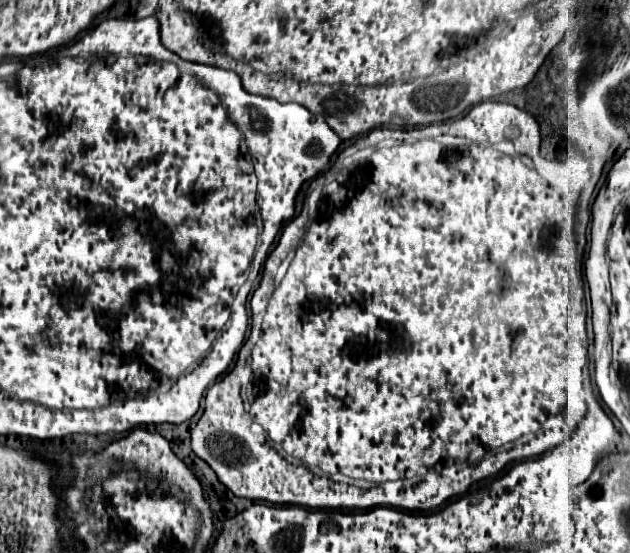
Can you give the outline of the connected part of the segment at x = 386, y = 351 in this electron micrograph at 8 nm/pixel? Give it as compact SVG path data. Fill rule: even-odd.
M487 100L483 104L477 104L475 108L471 108L471 112L455 122L447 122L447 124L433 124L433 126L427 126L427 128L419 128L415 132L407 132L407 130L391 130L391 128L375 128L371 130L369 136L360 136L356 138L355 144L345 148L339 158L335 160L335 164L323 174L327 182L327 186L323 188L323 198L319 202L319 212L317 212L317 218L311 222L309 230L303 234L303 240L299 242L299 248L295 248L295 256L287 268L287 274L283 276L281 284L275 288L273 296L269 298L269 304L267 304L267 312L263 316L263 324L261 324L261 336L259 340L255 342L253 350L251 350L251 368L253 368L253 376L251 376L251 386L249 386L249 404L251 404L251 412L249 416L253 418L253 422L261 424L263 430L267 432L269 436L269 442L275 442L279 444L289 456L283 456L281 452L275 452L275 448L271 444L267 444L267 436L257 436L251 432L251 420L247 420L247 412L243 410L243 400L241 400L241 372L247 368L247 360L249 360L249 354L245 356L243 352L239 352L239 360L235 364L235 368L223 378L219 380L215 386L209 388L207 396L205 396L205 412L203 416L199 418L193 434L191 434L191 448L193 452L205 460L217 474L217 478L235 494L235 496L241 496L241 498L249 498L249 500L267 500L267 502L273 502L273 504L295 504L295 506L307 506L307 508L321 508L321 510L331 510L331 508L373 508L373 506L391 506L391 508L401 508L401 510L433 510L437 506L441 506L445 500L453 498L453 496L459 496L463 494L473 482L479 482L479 480L485 480L485 478L491 478L491 476L497 476L507 464L511 462L519 462L519 460L525 460L525 458L531 458L531 456L539 456L543 454L547 448L547 444L559 444L563 438L551 438L549 432L543 432L541 430L541 424L549 418L549 416L555 416L559 414L563 408L565 408L565 376L563 376L563 370L561 370L561 356L557 354L557 342L551 340L551 334L553 334L553 326L555 322L561 318L563 314L563 304L569 304L569 292L571 292L571 274L577 270L577 242L575 242L575 210L577 210L577 202L579 202L579 194L581 194L581 184L583 180L571 180L571 176L567 176L565 172L565 164L563 162L557 162L557 174L551 174L551 160L545 160L539 156L539 126L537 122L533 120L531 114L527 114L525 110L519 110L515 108L513 104L505 104L505 102L493 102L493 100ZM439 134L451 134L451 136L457 136L457 138L463 138L463 144L459 146L443 146L439 142L435 142L433 138L439 136ZM509 136L509 142L513 144L513 150L515 150L515 156L509 156L509 154L503 154L495 148L483 148L483 140L487 142L503 142L505 138Z

